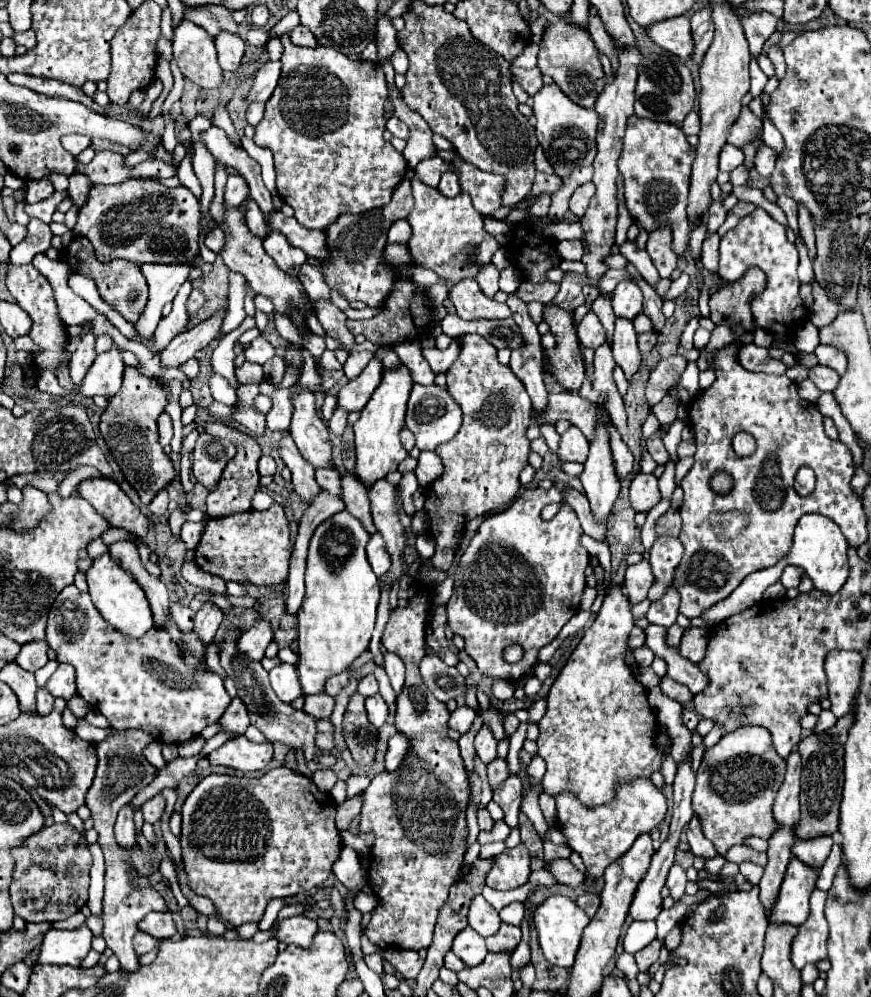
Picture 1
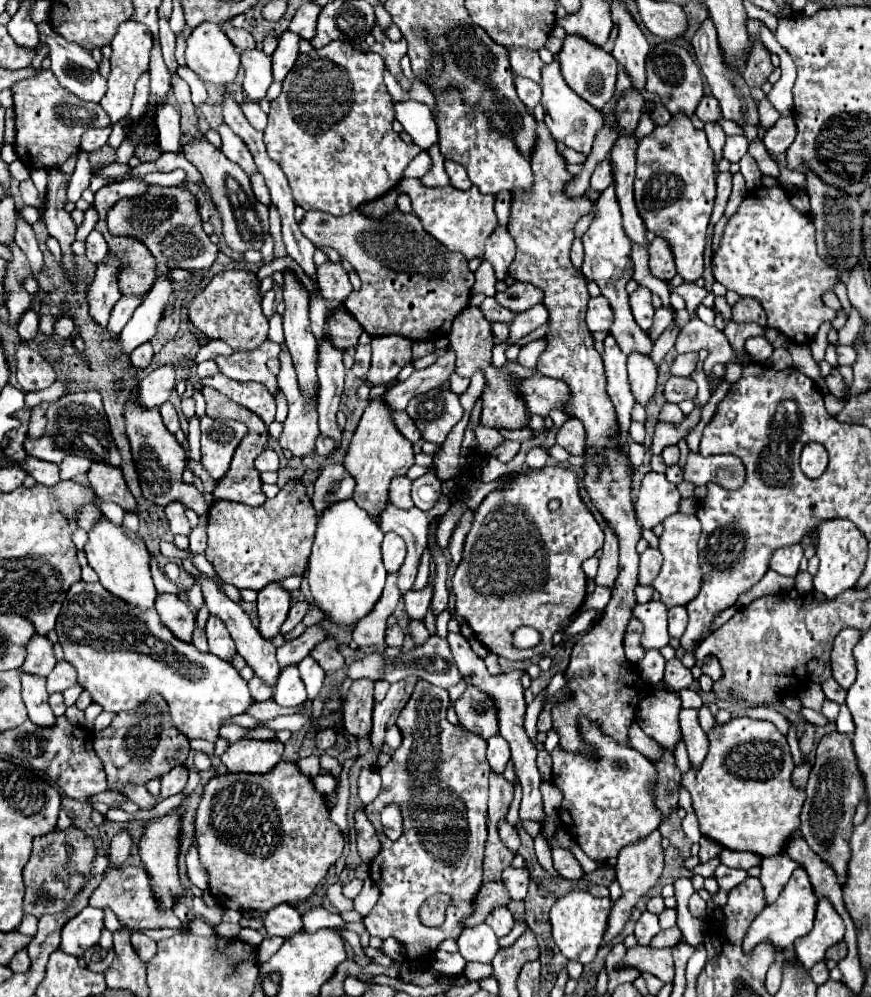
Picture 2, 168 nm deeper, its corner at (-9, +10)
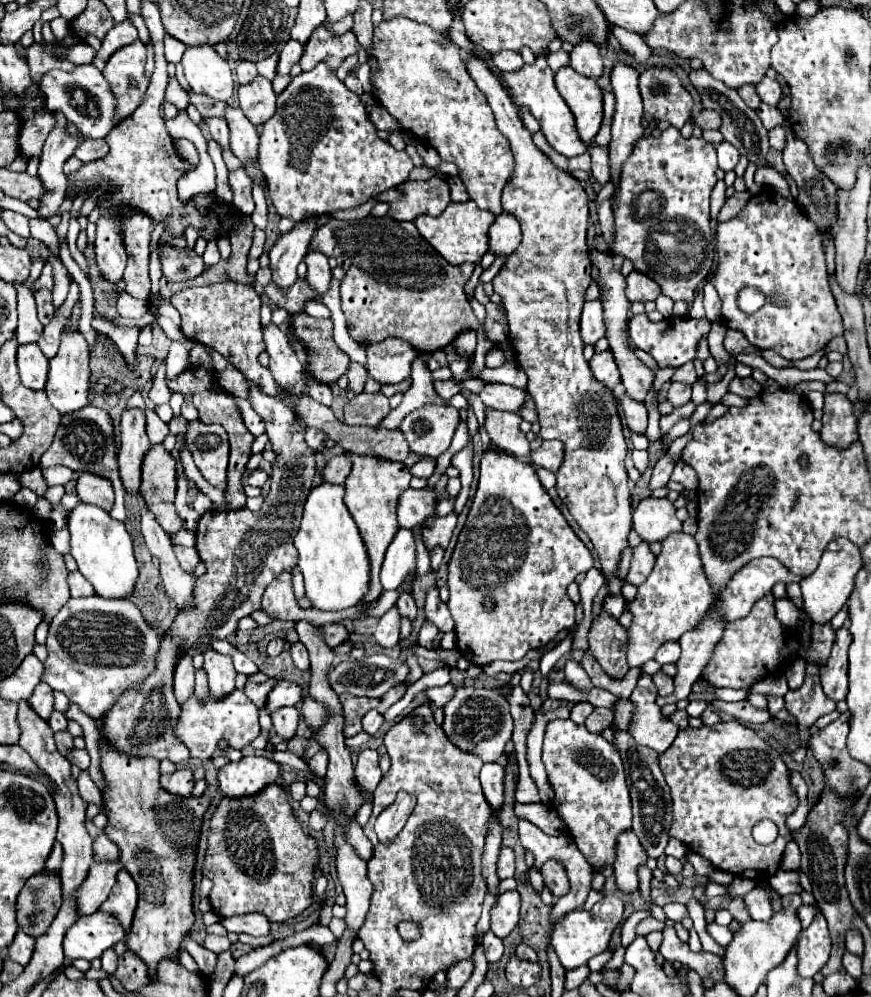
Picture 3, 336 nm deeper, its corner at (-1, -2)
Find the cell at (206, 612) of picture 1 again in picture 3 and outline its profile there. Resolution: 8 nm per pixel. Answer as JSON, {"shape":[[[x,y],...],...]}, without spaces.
{"shape":[[[205,649],[203,653],[205,657],[205,671],[209,677],[209,689],[213,697],[225,697],[227,693],[231,693],[235,689],[235,677],[237,671],[233,669],[233,661],[227,655],[221,655],[213,649]]]}

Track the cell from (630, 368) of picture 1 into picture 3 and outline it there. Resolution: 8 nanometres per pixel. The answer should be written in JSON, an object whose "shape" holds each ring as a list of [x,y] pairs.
{"shape":[[[623,393],[621,397],[617,397],[627,421],[627,427],[635,433],[645,433],[647,429],[647,409],[643,403],[639,401],[631,401],[631,397],[627,397],[627,393]]]}

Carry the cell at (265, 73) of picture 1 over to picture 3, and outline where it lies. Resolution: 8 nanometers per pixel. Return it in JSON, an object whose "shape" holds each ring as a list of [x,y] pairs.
{"shape":[[[287,41],[279,53],[279,61],[277,61],[277,75],[289,75],[291,67],[295,63],[299,63],[301,59],[301,53],[303,53],[303,45],[297,43],[297,41]]]}

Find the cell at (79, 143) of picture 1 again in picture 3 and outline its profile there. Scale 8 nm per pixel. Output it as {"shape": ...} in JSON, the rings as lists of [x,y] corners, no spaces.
{"shape":[[[83,139],[73,155],[77,159],[81,159],[83,163],[89,163],[89,161],[105,157],[107,151],[109,151],[109,147],[107,147],[105,139]]]}

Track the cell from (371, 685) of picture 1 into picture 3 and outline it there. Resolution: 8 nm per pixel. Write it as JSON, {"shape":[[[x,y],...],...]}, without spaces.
{"shape":[[[371,709],[371,713],[365,713],[365,717],[363,717],[363,731],[371,733],[371,735],[377,735],[377,731],[383,723],[385,723],[383,715],[379,715],[377,709]]]}

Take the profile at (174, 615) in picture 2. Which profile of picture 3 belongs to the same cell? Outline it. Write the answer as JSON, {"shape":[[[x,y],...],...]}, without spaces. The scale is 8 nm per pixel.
{"shape":[[[187,653],[179,661],[175,661],[175,697],[179,703],[183,703],[191,693],[193,693],[193,679],[195,679],[195,669],[193,661]]]}

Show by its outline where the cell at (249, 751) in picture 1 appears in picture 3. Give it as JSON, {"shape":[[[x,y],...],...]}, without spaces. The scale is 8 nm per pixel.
{"shape":[[[243,757],[219,769],[219,787],[223,795],[243,797],[261,791],[279,777],[279,765],[267,757]]]}

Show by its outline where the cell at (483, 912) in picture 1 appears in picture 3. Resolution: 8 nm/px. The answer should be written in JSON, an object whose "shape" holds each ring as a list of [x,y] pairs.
{"shape":[[[487,931],[483,935],[483,949],[485,949],[485,957],[489,963],[495,963],[501,959],[503,955],[503,941],[497,939],[495,935],[491,935],[491,931]]]}

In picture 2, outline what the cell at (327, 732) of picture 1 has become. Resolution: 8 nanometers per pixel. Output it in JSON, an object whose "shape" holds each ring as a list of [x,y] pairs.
{"shape":[[[321,729],[321,731],[317,733],[315,743],[317,743],[317,747],[319,747],[319,749],[327,751],[329,747],[333,747],[333,745],[335,745],[335,731],[333,731],[333,729]]]}

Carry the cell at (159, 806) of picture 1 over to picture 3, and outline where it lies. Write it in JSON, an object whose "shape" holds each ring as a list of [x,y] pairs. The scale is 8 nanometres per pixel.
{"shape":[[[177,769],[171,775],[163,775],[161,785],[171,795],[187,797],[191,793],[191,789],[193,789],[193,773],[189,769]]]}

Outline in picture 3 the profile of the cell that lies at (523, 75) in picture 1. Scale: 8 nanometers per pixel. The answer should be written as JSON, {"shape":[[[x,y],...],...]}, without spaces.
{"shape":[[[501,51],[501,53],[493,55],[493,61],[495,61],[497,69],[509,71],[509,73],[513,73],[515,69],[521,69],[521,65],[525,65],[523,57],[519,53],[515,53],[515,51]]]}

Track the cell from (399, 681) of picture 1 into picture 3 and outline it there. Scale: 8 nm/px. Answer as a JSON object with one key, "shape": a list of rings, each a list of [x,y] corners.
{"shape":[[[393,607],[389,609],[381,619],[379,619],[379,625],[375,629],[375,641],[385,647],[385,649],[393,649],[397,643],[399,643],[399,611]]]}

